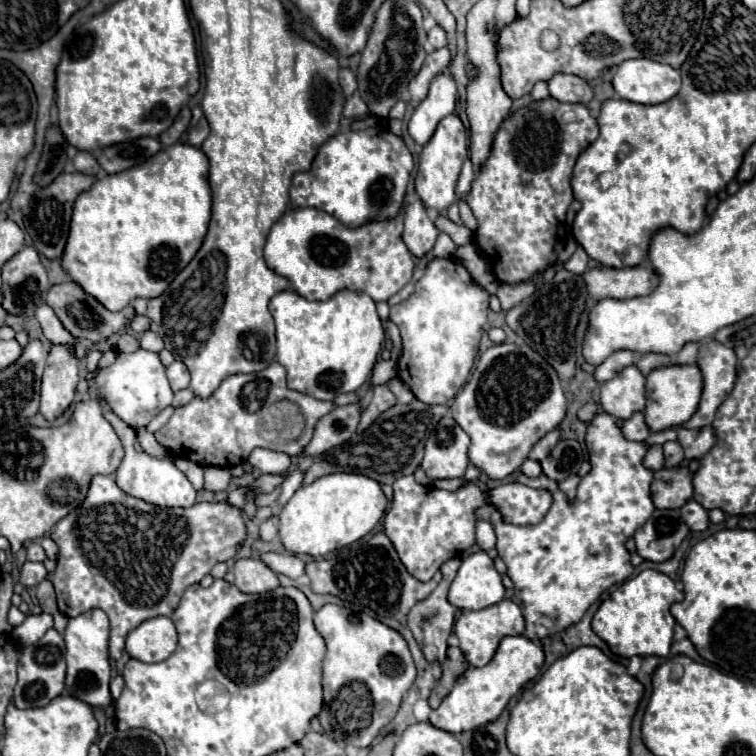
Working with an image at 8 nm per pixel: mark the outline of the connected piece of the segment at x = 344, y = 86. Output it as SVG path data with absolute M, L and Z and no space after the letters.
M341 69L339 71L339 85L341 85L341 93L347 97L351 97L357 89L357 79L355 79L355 73L349 71L349 69Z

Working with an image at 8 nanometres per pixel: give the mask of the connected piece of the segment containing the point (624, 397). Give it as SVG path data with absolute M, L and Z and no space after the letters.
M629 365L601 385L599 397L605 413L629 419L635 411L645 409L645 377L635 365Z

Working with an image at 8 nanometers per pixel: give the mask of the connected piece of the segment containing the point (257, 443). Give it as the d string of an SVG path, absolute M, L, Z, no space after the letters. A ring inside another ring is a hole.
M273 361L269 367L257 373L249 375L231 375L227 377L221 387L209 397L209 399L199 399L195 397L191 403L175 409L171 419L155 433L155 439L165 445L171 455L175 457L187 457L199 465L213 465L213 467L231 467L231 465L241 465L247 461L249 453L257 447L267 447L273 451L283 451L287 455L299 455L301 449L309 443L313 435L315 423L327 415L335 405L331 401L321 401L313 399L305 393L291 391L285 385L285 369ZM277 401L293 401L299 405L301 415L305 419L305 429L303 433L285 443L271 443L265 441L259 433L259 419L263 417L261 409L271 407Z

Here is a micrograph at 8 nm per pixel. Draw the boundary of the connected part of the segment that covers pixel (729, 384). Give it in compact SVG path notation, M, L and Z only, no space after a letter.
M715 339L703 341L699 347L697 367L703 375L703 391L699 409L683 425L687 429L699 429L713 423L715 411L725 401L727 393L733 389L737 379L737 357L735 351L717 343Z

